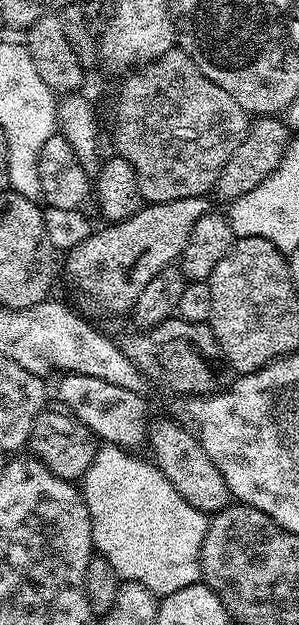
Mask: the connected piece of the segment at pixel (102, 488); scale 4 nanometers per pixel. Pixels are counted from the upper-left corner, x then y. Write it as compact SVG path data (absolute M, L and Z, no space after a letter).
M112 443L96 446L93 461L81 480L83 500L91 518L91 542L94 550L113 565L120 580L145 585L157 597L172 595L177 589L200 582L199 554L209 519L169 485L165 473L161 473L154 462L135 455L138 454Z

